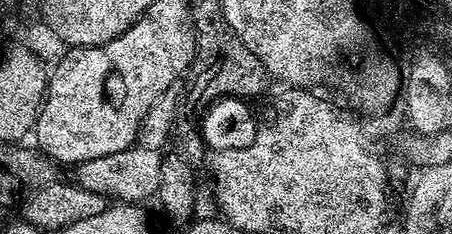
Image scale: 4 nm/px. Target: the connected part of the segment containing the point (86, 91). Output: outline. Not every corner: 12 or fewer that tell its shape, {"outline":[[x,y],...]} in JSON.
{"outline":[[152,26],[52,66],[35,145],[88,161],[137,141],[176,79]]}

